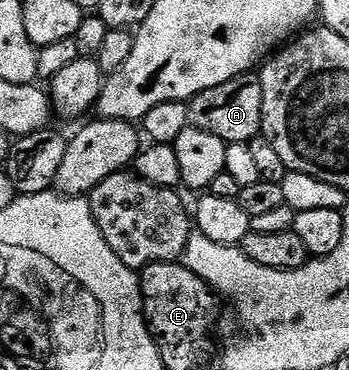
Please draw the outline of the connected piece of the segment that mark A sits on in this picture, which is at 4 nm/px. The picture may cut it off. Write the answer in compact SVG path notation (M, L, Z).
M254 71L229 78L229 82L221 82L221 86L209 86L209 90L201 90L201 94L192 96L186 105L190 127L205 130L205 134L217 134L217 138L228 145L249 144L259 138L263 131L261 78Z

